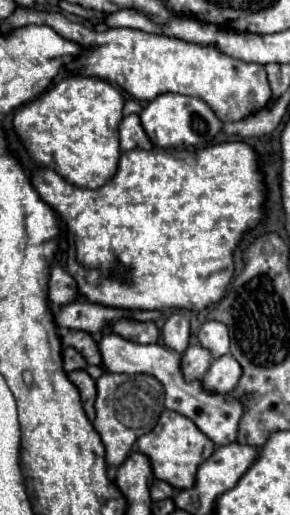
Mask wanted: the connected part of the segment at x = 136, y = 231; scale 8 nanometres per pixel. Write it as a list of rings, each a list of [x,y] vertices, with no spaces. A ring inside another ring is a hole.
[[[224,142],[224,144],[216,144],[216,146],[208,146],[204,150],[174,150],[174,148],[154,148],[154,150],[128,150],[122,152],[120,156],[120,164],[118,170],[114,174],[112,180],[108,180],[102,188],[96,190],[84,190],[78,188],[70,182],[66,182],[64,178],[60,178],[60,174],[56,174],[52,168],[36,168],[32,172],[32,184],[38,190],[40,198],[44,202],[48,202],[58,214],[60,218],[64,218],[66,222],[66,230],[74,236],[74,248],[76,248],[76,256],[68,262],[68,272],[72,274],[72,278],[78,284],[78,290],[82,296],[86,296],[88,302],[94,304],[102,304],[108,308],[120,308],[120,310],[166,310],[166,308],[186,308],[186,310],[194,310],[200,312],[204,308],[208,308],[210,304],[216,304],[224,292],[226,286],[234,274],[234,264],[232,264],[232,250],[238,244],[240,236],[244,234],[246,228],[256,226],[264,212],[262,212],[262,202],[266,198],[264,192],[264,184],[262,184],[262,172],[258,170],[258,156],[256,152],[244,144],[244,142]]]

